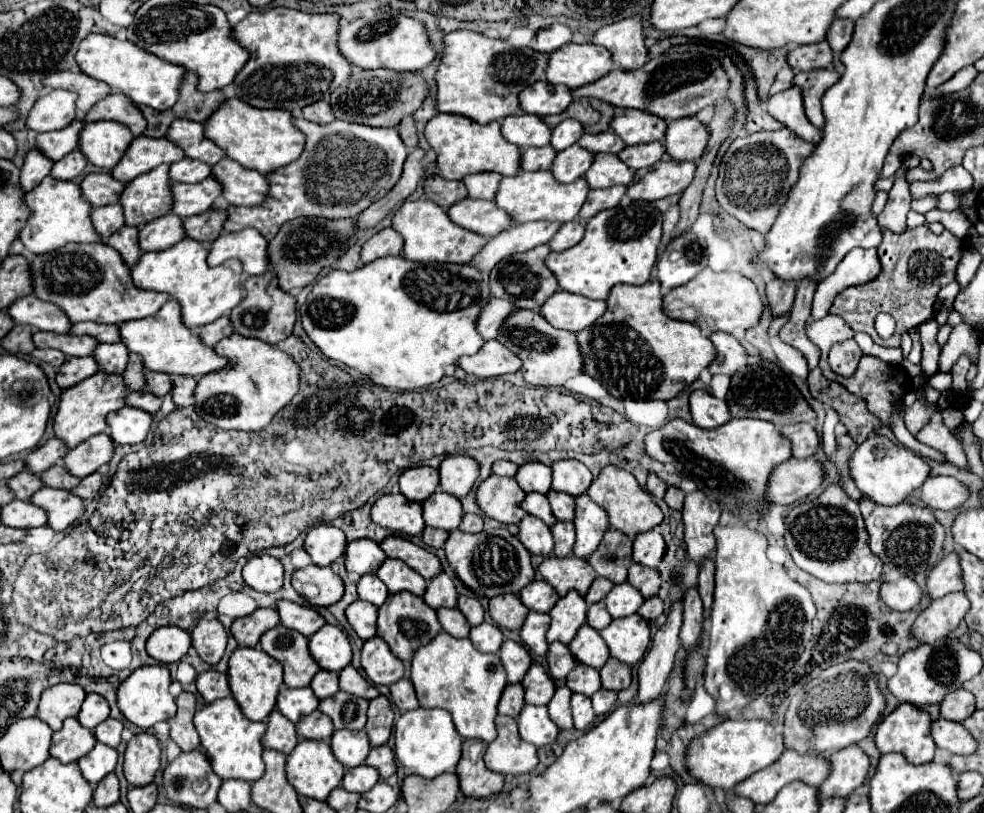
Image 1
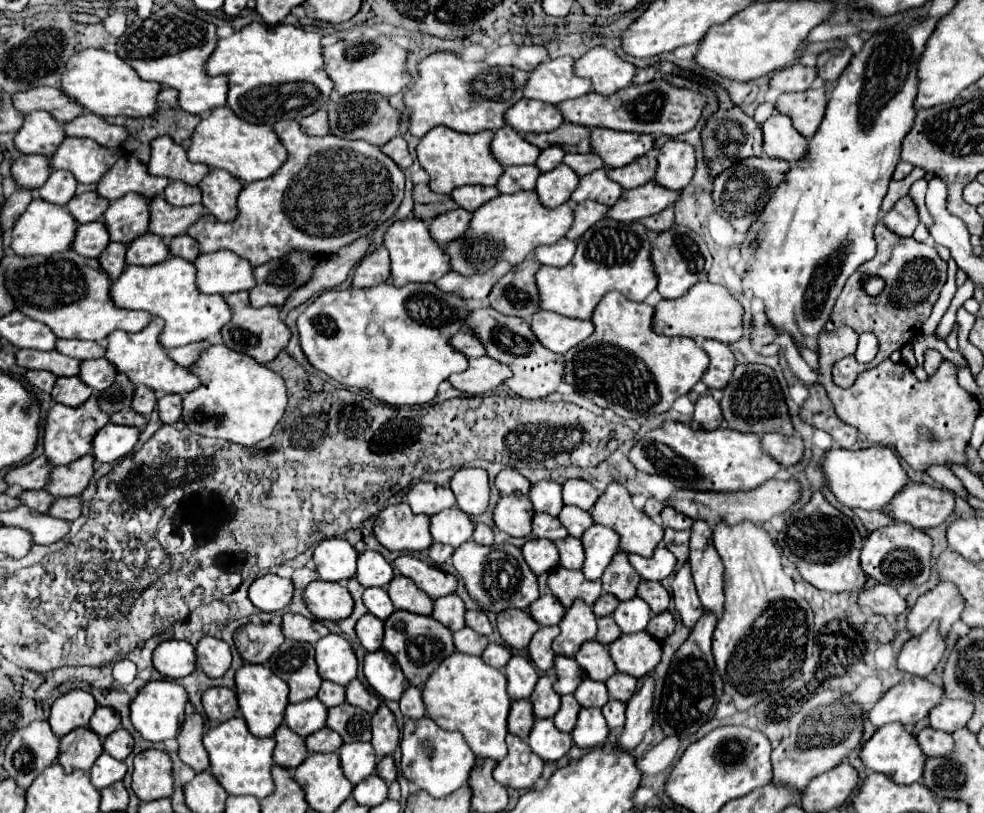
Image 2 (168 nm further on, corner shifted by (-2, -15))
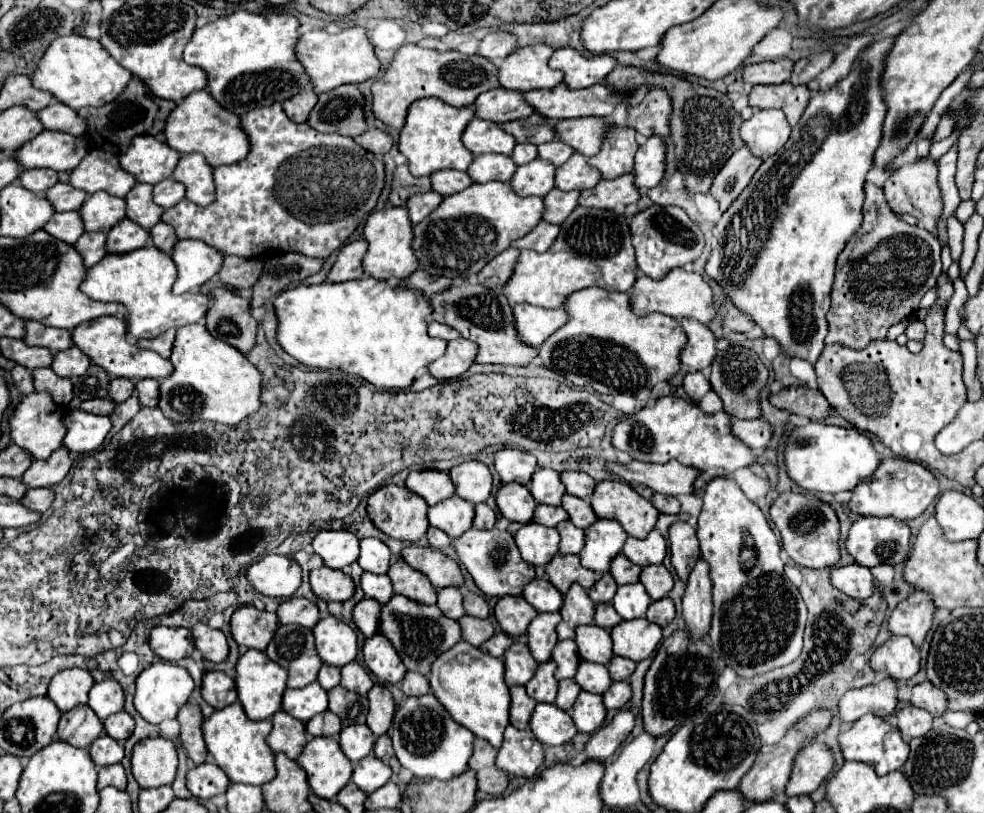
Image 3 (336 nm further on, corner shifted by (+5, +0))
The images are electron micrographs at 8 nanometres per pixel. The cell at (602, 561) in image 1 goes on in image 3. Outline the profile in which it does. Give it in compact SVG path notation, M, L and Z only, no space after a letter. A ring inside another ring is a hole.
M622 553L612 561L612 567L610 567L610 575L614 577L614 581L618 585L638 583L640 573L642 573L642 567L640 565L634 565L632 561L628 561L628 557L624 557Z

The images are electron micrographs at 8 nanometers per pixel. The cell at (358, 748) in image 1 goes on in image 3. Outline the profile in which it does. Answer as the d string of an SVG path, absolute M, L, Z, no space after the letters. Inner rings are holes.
M348 725L342 729L338 741L340 741L344 755L352 763L356 763L372 751L376 735L368 729L368 725Z

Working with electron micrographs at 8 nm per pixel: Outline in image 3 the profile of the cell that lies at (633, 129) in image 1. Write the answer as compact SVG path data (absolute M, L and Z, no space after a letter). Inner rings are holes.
M580 117L580 119L564 119L554 123L554 133L558 141L564 141L574 153L584 157L592 157L600 151L600 143L606 133L606 121L600 117Z

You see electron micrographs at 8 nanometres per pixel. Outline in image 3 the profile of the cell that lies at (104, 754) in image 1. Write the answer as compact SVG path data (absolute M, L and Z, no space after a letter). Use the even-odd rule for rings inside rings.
M102 733L92 745L90 745L90 755L92 755L92 761L98 765L98 767L104 767L104 765L114 765L114 763L120 763L122 757L124 757L124 747L114 741L110 735Z

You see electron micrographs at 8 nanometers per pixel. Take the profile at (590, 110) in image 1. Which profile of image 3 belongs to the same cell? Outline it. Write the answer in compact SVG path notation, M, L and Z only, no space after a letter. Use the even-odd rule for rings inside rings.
M538 113L524 117L524 119L516 119L516 121L508 121L500 125L506 133L510 133L516 143L532 143L532 145L542 145L548 141L554 141L556 135L552 131L552 123L546 117L540 117Z

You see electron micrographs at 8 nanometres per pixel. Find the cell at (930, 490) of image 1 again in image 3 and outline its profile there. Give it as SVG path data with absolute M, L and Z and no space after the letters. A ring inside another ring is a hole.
M888 457L880 459L880 465L876 473L872 473L872 477L860 481L860 485L852 489L848 509L858 515L896 517L898 521L908 521L918 517L936 497L938 497L938 481L926 467L908 459Z

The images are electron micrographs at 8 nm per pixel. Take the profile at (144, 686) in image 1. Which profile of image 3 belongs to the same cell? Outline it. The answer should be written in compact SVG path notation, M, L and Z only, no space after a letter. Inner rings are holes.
M152 663L150 667L146 667L138 679L136 679L136 695L134 695L134 707L136 711L148 721L148 723L162 723L164 719L176 719L178 709L190 699L194 691L194 679L190 677L190 673L174 663Z

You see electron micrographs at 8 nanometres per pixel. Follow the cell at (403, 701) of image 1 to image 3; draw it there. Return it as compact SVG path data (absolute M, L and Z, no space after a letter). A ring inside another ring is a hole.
M408 671L406 677L402 679L400 687L402 687L402 691L406 695L416 695L418 697L418 695L426 695L430 691L430 681L424 675L420 675L420 673Z

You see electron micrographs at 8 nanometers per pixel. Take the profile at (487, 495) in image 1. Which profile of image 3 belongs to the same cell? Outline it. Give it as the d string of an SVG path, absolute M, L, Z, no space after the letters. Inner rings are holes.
M520 483L502 485L496 493L496 503L500 507L500 513L506 519L518 521L522 525L532 521L532 515L536 509L536 501L532 493L528 491L526 485L520 485Z

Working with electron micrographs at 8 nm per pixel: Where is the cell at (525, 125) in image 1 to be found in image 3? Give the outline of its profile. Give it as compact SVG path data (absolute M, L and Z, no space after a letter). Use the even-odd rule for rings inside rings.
M472 119L468 123L468 127L462 133L462 143L472 155L482 155L482 153L508 155L516 145L514 137L504 133L500 125L482 119Z

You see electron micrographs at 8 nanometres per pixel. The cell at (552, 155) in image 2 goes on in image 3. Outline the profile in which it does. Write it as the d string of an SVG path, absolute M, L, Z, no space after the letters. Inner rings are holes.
M520 143L520 145L514 147L510 157L512 157L512 161L516 165L526 165L528 161L536 159L536 145L524 145L524 143Z

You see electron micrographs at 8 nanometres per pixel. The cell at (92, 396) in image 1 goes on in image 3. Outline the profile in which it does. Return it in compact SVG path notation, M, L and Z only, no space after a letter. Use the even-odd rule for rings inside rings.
M30 393L26 395L16 409L12 411L8 425L10 425L10 439L20 449L28 451L36 459L46 459L52 451L56 451L62 445L66 427L62 425L64 417L64 405L56 405L48 393Z

